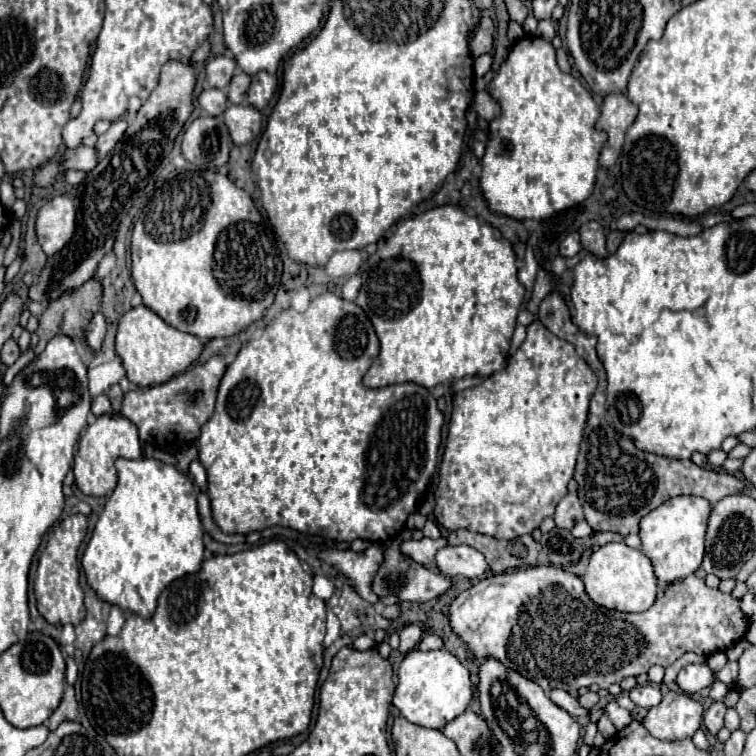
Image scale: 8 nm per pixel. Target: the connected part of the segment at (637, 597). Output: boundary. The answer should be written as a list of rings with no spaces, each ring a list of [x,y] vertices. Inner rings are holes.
[[[607,543],[599,547],[587,565],[587,571],[583,575],[583,583],[587,589],[587,595],[601,607],[625,611],[625,613],[637,613],[647,611],[655,603],[657,595],[657,577],[653,573],[653,565],[647,555],[643,555],[639,549],[631,549],[625,543]]]

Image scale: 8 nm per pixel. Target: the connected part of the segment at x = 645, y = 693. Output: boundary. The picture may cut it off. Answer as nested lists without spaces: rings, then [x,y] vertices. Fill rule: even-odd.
[[[647,683],[647,685],[637,685],[637,687],[633,687],[631,691],[629,691],[629,697],[631,697],[631,701],[637,705],[637,707],[645,707],[645,709],[649,709],[649,707],[655,707],[655,705],[659,705],[659,701],[661,701],[661,689],[659,689],[659,685],[653,685],[653,683]]]

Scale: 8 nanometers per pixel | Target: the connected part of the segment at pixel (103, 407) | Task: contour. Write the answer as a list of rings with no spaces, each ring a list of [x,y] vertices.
[[[99,395],[95,401],[93,401],[93,407],[91,407],[91,413],[93,415],[103,415],[103,413],[111,413],[111,403],[105,395]]]

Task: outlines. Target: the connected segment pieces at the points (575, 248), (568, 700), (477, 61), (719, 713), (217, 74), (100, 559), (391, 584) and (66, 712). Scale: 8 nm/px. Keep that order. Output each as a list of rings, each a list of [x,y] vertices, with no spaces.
[[[571,233],[571,235],[567,235],[567,237],[561,241],[561,245],[559,245],[559,255],[561,255],[561,257],[573,257],[573,255],[579,253],[579,249],[581,249],[579,233]]]
[[[553,689],[549,697],[551,697],[551,701],[553,701],[555,705],[563,707],[563,709],[569,711],[569,714],[573,717],[582,717],[589,714],[589,711],[582,707],[577,699],[573,699],[573,697],[571,697],[567,691],[563,691],[563,689]]]
[[[490,54],[474,58],[473,67],[476,77],[483,77],[492,66],[493,58]]]
[[[713,701],[711,707],[705,711],[703,723],[705,723],[705,727],[707,727],[707,731],[711,735],[717,735],[717,731],[723,727],[723,715],[725,715],[725,711],[727,711],[727,707],[725,707],[723,701]]]
[[[231,55],[213,57],[207,63],[207,67],[205,67],[205,71],[207,71],[207,83],[211,87],[215,87],[215,89],[225,91],[229,87],[229,81],[231,81],[233,73],[235,73],[235,67],[237,67],[237,63],[235,63],[235,59]]]
[[[123,459],[115,461],[117,467],[117,487],[109,501],[105,503],[103,513],[95,525],[93,537],[85,547],[81,565],[87,575],[87,583],[95,589],[95,593],[109,603],[119,605],[129,613],[137,613],[141,617],[151,617],[157,607],[159,593],[175,579],[195,573],[201,569],[203,561],[203,527],[199,521],[197,509],[197,491],[185,473],[177,467],[167,465],[157,459]]]
[[[401,537],[393,539],[387,543],[385,547],[385,559],[383,559],[383,565],[381,569],[377,571],[375,575],[375,581],[373,581],[373,591],[383,597],[383,595],[395,595],[399,597],[399,601],[417,601],[417,603],[425,603],[425,601],[431,601],[431,599],[437,599],[439,595],[443,595],[447,589],[451,589],[453,585],[453,579],[439,573],[439,571],[433,571],[433,569],[427,569],[425,565],[419,565],[415,563],[411,557],[403,555],[399,551],[399,545],[401,545]]]
[[[73,685],[65,687],[65,695],[61,699],[61,705],[55,709],[55,713],[49,717],[49,729],[57,729],[59,723],[63,721],[73,721],[77,717],[77,701],[75,701],[75,691]]]

